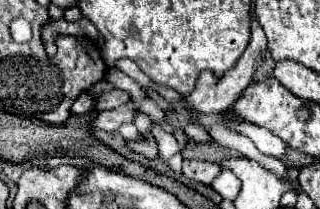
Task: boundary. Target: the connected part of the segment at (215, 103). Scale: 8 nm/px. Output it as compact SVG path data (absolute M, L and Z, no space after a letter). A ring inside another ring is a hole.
M252 17L250 19L250 43L248 43L246 51L242 53L242 57L238 59L238 65L234 65L230 71L226 71L226 75L222 75L222 79L214 79L214 75L210 75L210 71L202 71L202 75L198 77L196 89L186 97L186 103L192 105L194 109L198 109L200 113L224 113L240 97L240 93L248 87L254 71L264 61L264 55L266 55L266 35L264 35L262 27L258 25L258 21Z

